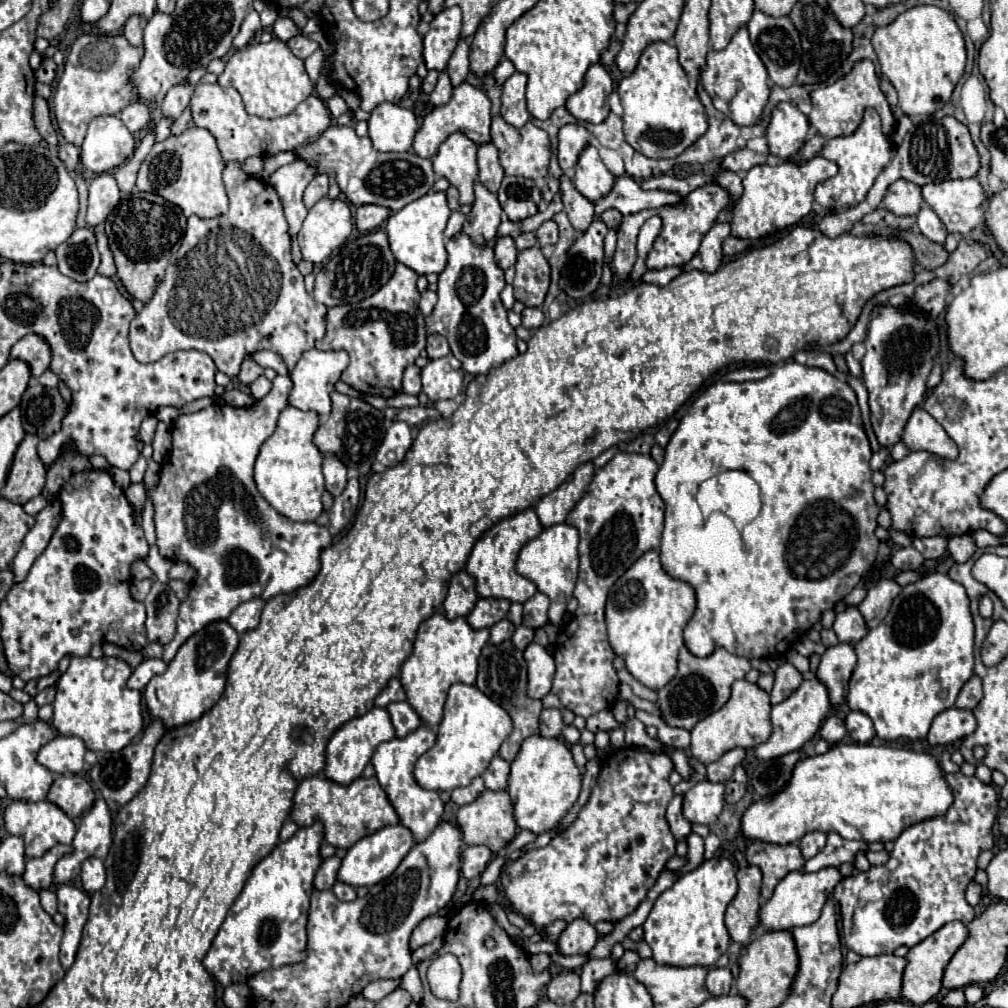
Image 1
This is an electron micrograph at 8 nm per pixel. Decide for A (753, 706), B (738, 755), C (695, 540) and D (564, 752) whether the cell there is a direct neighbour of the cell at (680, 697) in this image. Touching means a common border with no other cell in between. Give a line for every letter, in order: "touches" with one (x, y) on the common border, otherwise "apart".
A: touches (722, 705)
B: apart
C: touches (713, 651)
D: apart

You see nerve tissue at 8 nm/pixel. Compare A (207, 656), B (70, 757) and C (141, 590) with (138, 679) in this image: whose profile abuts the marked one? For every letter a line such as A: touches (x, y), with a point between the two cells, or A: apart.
A: touches (153, 676)
B: apart
C: apart

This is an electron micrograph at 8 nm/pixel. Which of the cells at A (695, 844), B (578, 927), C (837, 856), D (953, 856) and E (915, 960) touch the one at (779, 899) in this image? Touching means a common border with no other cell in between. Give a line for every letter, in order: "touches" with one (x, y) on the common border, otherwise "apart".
A: apart
B: apart
C: touches (819, 869)
D: touches (835, 886)
E: apart

